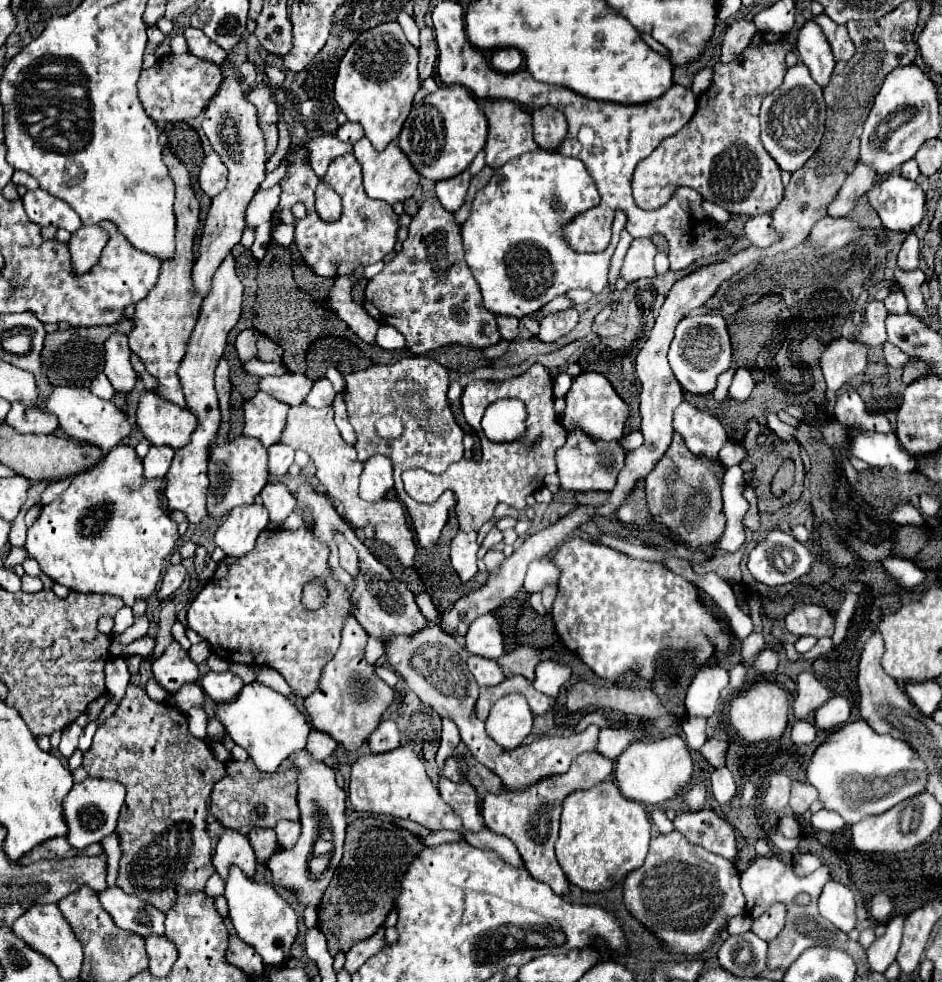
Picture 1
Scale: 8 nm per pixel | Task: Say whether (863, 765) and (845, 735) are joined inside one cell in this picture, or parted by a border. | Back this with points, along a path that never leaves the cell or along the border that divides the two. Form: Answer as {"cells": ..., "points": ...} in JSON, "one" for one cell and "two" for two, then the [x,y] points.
{"cells":"one","points":[[848,751]]}

